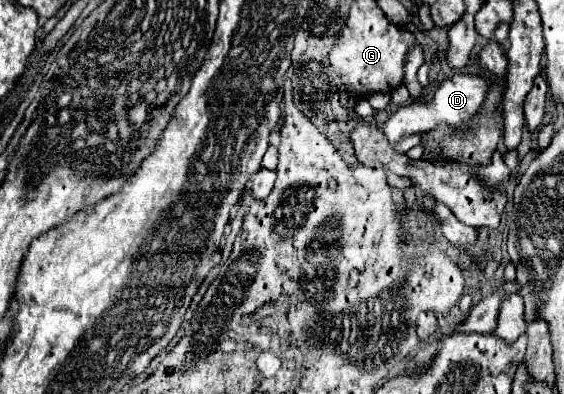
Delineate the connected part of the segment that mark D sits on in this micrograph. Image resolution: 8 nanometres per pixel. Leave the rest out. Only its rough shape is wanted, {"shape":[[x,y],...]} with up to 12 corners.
{"shape":[[454,74],[432,100],[400,106],[382,124],[390,144],[438,124],[468,122],[490,84]]}

